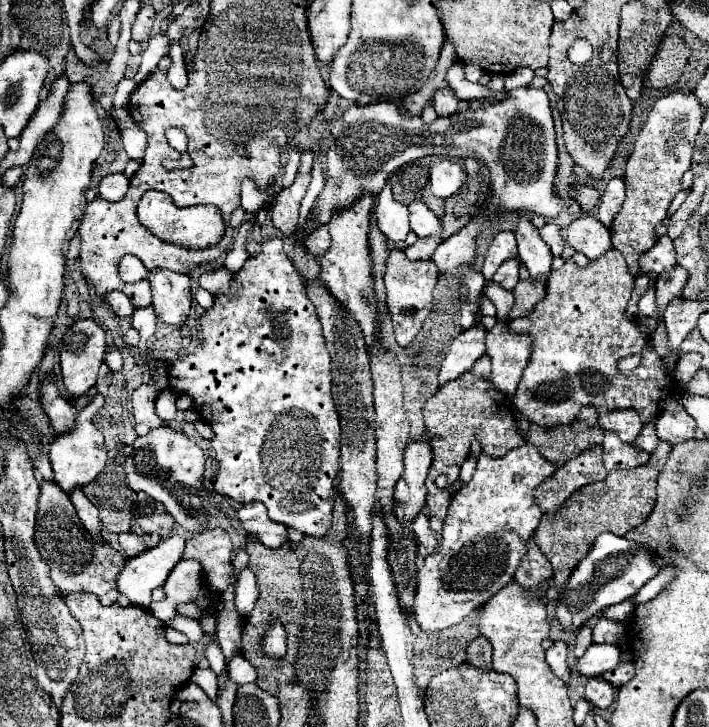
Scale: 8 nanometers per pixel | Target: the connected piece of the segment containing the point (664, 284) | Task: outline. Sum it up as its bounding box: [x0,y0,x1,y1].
[656,266,688,324]

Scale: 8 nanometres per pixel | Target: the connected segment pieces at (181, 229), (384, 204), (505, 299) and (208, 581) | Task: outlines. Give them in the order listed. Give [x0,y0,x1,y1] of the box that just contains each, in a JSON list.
[[138,190,224,250],[374,180,410,242],[486,282,514,322],[184,530,234,594]]

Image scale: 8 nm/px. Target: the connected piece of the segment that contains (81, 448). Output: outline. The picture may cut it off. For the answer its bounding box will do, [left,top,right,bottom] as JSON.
[50,393,106,492]

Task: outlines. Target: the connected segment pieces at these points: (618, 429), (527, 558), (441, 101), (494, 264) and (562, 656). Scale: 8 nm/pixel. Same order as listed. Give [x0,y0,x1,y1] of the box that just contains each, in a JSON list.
[[598,408,644,442],[514,538,552,588],[432,88,458,116],[482,232,518,280],[546,642,570,684]]

